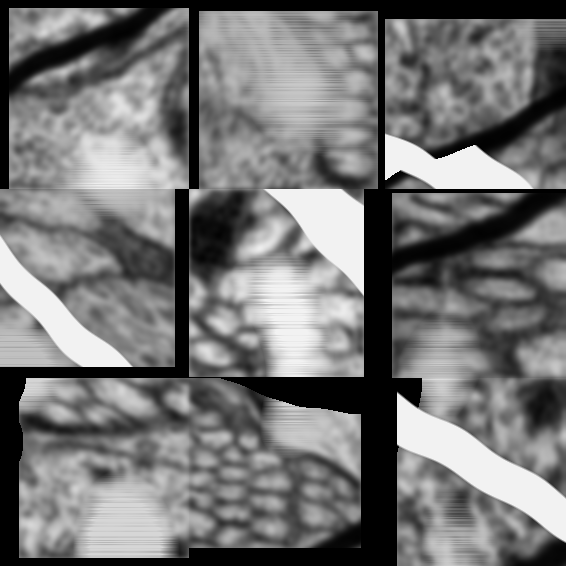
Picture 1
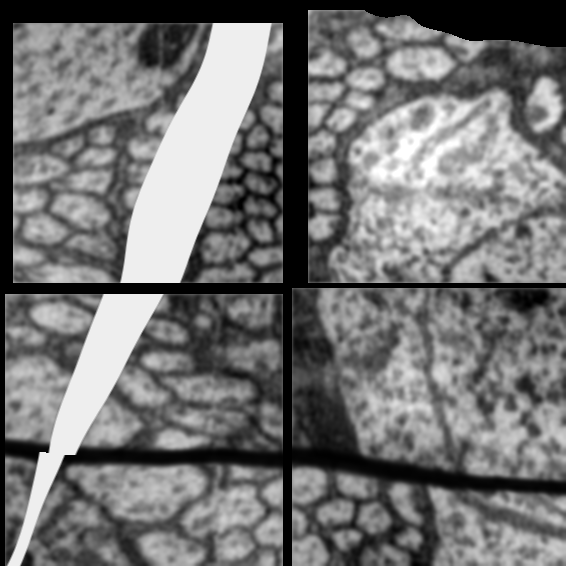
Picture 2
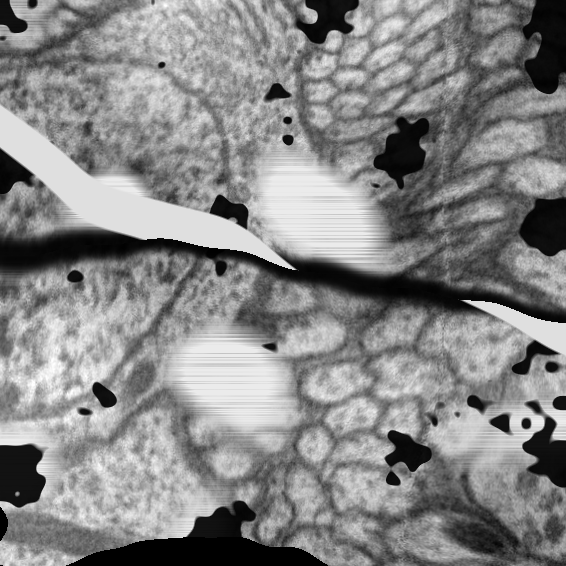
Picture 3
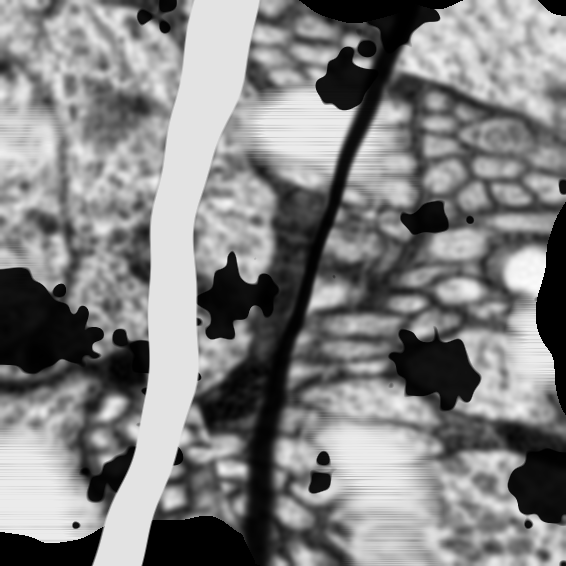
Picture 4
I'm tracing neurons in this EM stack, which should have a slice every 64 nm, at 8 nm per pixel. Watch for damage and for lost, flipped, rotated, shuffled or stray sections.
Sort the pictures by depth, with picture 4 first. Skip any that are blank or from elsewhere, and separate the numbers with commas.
4, 2, 1, 3

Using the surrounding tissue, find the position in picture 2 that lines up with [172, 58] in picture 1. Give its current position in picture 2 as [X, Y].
[446, 510]

